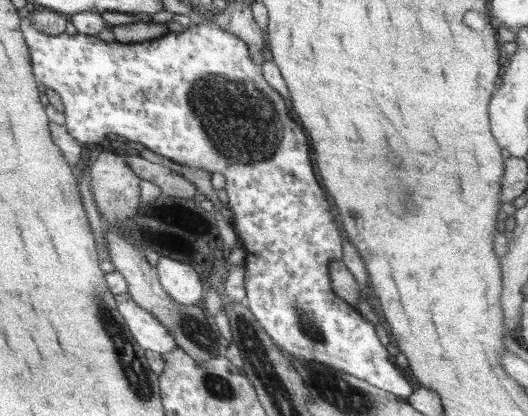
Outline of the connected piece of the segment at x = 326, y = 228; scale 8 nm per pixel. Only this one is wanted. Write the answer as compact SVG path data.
M29 16L23 17L22 31L25 35L26 43L30 48L30 61L34 64L34 73L38 77L38 81L43 83L45 88L55 90L61 96L63 102L63 114L65 115L65 127L75 139L83 142L84 145L96 147L108 134L117 134L124 136L131 142L139 142L149 150L161 154L169 160L181 164L188 172L193 172L198 168L203 168L213 174L220 172L225 176L227 185L227 196L229 198L228 206L233 213L233 226L239 233L241 244L245 250L245 278L244 285L246 290L246 305L254 313L254 317L262 325L264 330L284 354L291 355L299 361L315 361L323 365L331 366L337 370L342 370L347 374L355 375L355 378L363 379L364 382L370 383L371 386L379 387L390 394L395 394L398 398L407 400L413 393L413 384L399 372L397 364L393 364L389 360L389 352L387 348L381 344L375 326L371 322L367 322L361 313L357 312L357 308L353 310L350 303L345 302L342 298L334 293L333 280L330 276L330 265L334 261L341 261L343 258L343 229L344 226L339 221L333 220L331 204L327 200L327 194L323 192L321 184L317 182L315 170L311 166L309 160L309 140L305 146L305 132L303 128L291 118L287 104L283 100L280 92L277 92L261 74L261 66L255 64L249 58L249 50L247 44L238 35L231 34L230 31L224 31L222 27L212 21L202 21L201 24L195 24L187 27L185 31L176 33L170 31L162 38L141 43L119 43L119 42L103 42L96 36L86 34L67 34L58 35L43 34L29 19Z

